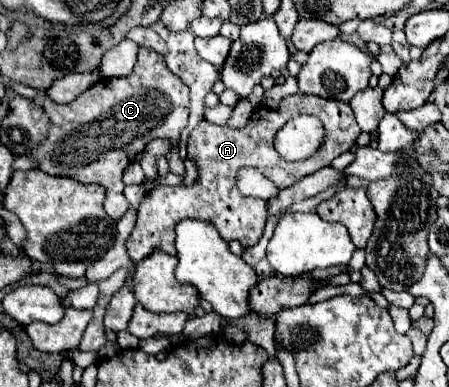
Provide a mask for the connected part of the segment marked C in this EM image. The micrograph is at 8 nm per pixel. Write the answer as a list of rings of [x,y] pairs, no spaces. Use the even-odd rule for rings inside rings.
[[[138,48],[134,70],[128,76],[98,80],[70,104],[56,104],[46,98],[42,106],[52,120],[52,128],[46,144],[28,156],[32,156],[46,174],[102,184],[106,188],[104,210],[112,220],[120,220],[128,210],[122,172],[150,140],[168,138],[174,144],[168,156],[170,170],[184,174],[184,162],[176,156],[176,144],[188,124],[188,88],[166,68],[162,56],[152,48]]]

